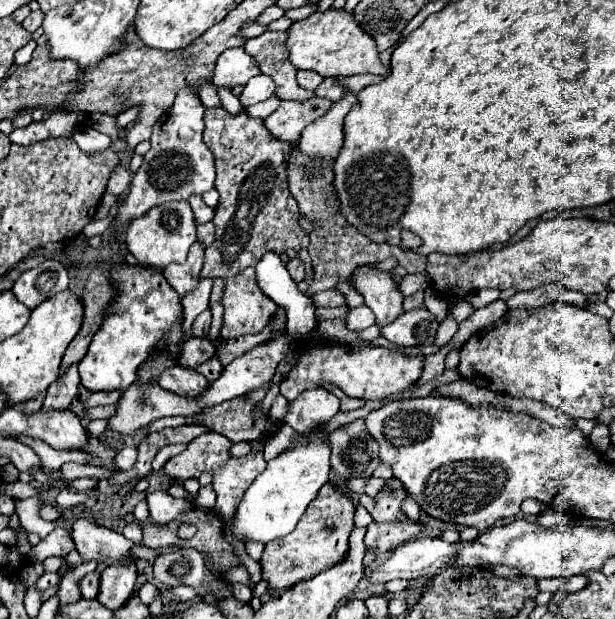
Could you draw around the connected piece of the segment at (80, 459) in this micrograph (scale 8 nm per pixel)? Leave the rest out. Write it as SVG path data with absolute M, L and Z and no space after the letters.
M16 436L16 439L26 446L30 446L40 456L45 472L59 469L63 464L68 462L88 465L91 460L91 456L87 453L79 451L59 451L41 440L33 439L29 436Z

